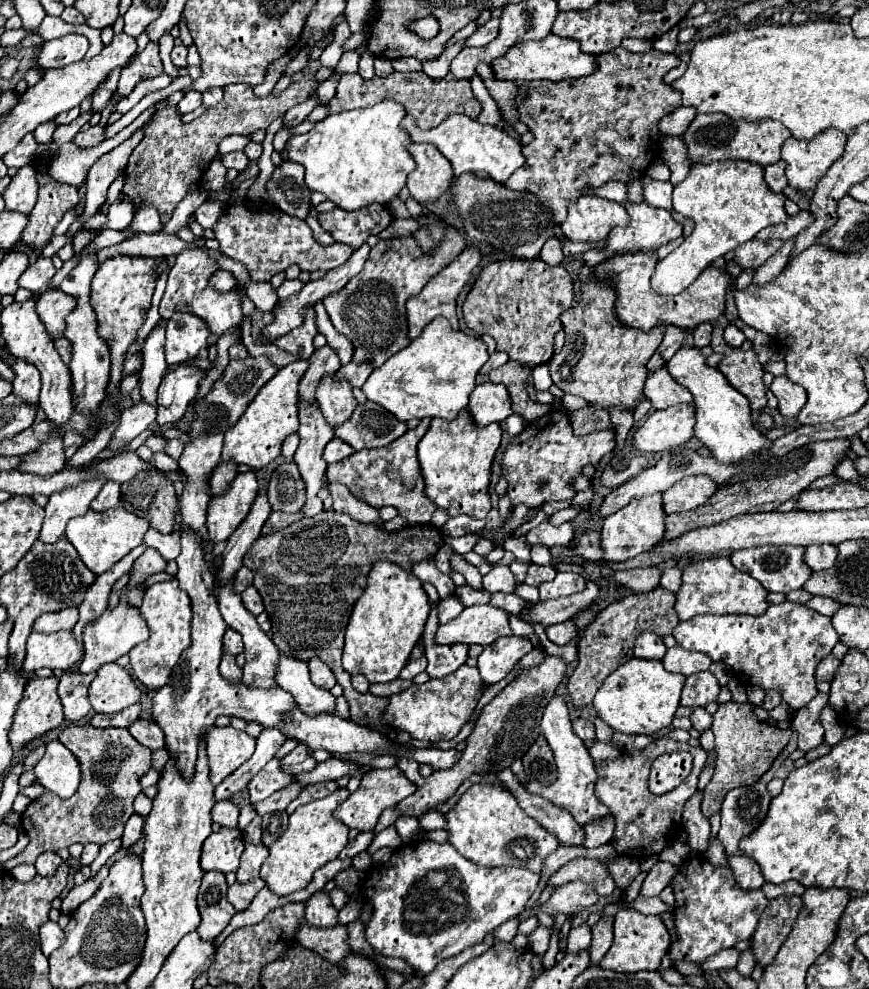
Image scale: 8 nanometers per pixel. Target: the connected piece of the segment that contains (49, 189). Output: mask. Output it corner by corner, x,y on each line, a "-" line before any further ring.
38,163
36,173
40,183
38,201
28,217
26,229
22,231
22,241
32,249
44,247
50,241
52,231
60,223
64,213
78,203
76,187
52,179
48,175
48,163

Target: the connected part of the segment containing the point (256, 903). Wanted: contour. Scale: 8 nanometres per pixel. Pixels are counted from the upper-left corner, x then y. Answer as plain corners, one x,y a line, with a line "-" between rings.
264,887
264,889
256,895
256,899
252,901
252,905
250,905
246,911
236,913
236,915
232,917
232,921
228,923
226,929
230,929
230,933
232,933
234,929
238,929
238,927
242,927
242,925
258,923
262,917
266,917
266,913
270,913
270,911
276,909
276,907
282,907
284,903
288,903
288,897
278,897
278,895
274,895
268,887

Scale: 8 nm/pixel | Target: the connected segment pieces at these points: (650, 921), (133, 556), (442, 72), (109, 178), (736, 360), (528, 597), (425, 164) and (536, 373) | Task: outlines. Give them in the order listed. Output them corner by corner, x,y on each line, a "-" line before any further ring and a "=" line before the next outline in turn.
620,909
614,915
614,941
606,957
598,963
602,969
612,969
620,973
638,973
638,971
656,971
662,957
670,947
670,933
658,915
644,915
632,909
=
140,545
136,547
134,551
130,551
126,557
122,557
122,561
118,561
118,565
114,565
112,569
108,569
106,573
98,575
94,585
90,585
90,589
86,589
86,597
84,601
78,605
78,611
80,611
80,621
78,625
72,629
72,633
76,635
78,643
82,645
82,627
86,623
90,623
92,619
98,617
100,611
104,611
108,607
108,595
112,591
112,585
116,583
116,579
124,573
128,573
134,565
134,561
146,551
146,545
=
458,41
458,43
450,45
450,47
446,47
446,51
444,51
438,59
426,61
426,63
424,63
424,73
426,73
428,77
432,77
432,79
442,79
442,77
446,77
446,73
450,71
450,61
460,53
460,49
464,49
464,43
466,43
466,41
=
148,123
142,125
130,139
126,139
122,145
118,145
116,149
112,149
110,153
106,153
104,157
100,157
88,171
88,179
86,179
86,207
84,207
84,215
80,219
76,219
70,225
67,231
68,235
74,235
78,229
96,213
96,205
104,203
106,199
106,191
110,187
110,183
118,177
120,171
124,171
130,153
134,151
134,147
142,141
144,131
146,131
=
720,325
714,327
710,347
714,352
724,353
726,357
720,361
718,369
722,375
728,379
728,383
736,389
742,391
744,397
750,403
752,411
760,411
766,407
766,387
762,381
762,365
758,363
756,353
742,351
742,349
732,349
724,345
724,329
=
521,583
517,586
515,593
526,601
536,604
539,601
538,588
=
410,143
408,151
416,161
416,169
408,177
410,195
416,201
438,199
454,177
450,161
430,143
=
547,364
535,367
532,372
532,378
533,382
535,382
534,387
536,390
547,391
553,384

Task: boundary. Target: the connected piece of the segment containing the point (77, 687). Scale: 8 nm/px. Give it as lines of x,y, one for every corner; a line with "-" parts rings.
80,671
64,673
60,677
58,695
60,695
60,701
64,705
66,721
76,723
92,711
92,705
88,701
88,687
90,687
94,677
96,677
96,673
82,675

